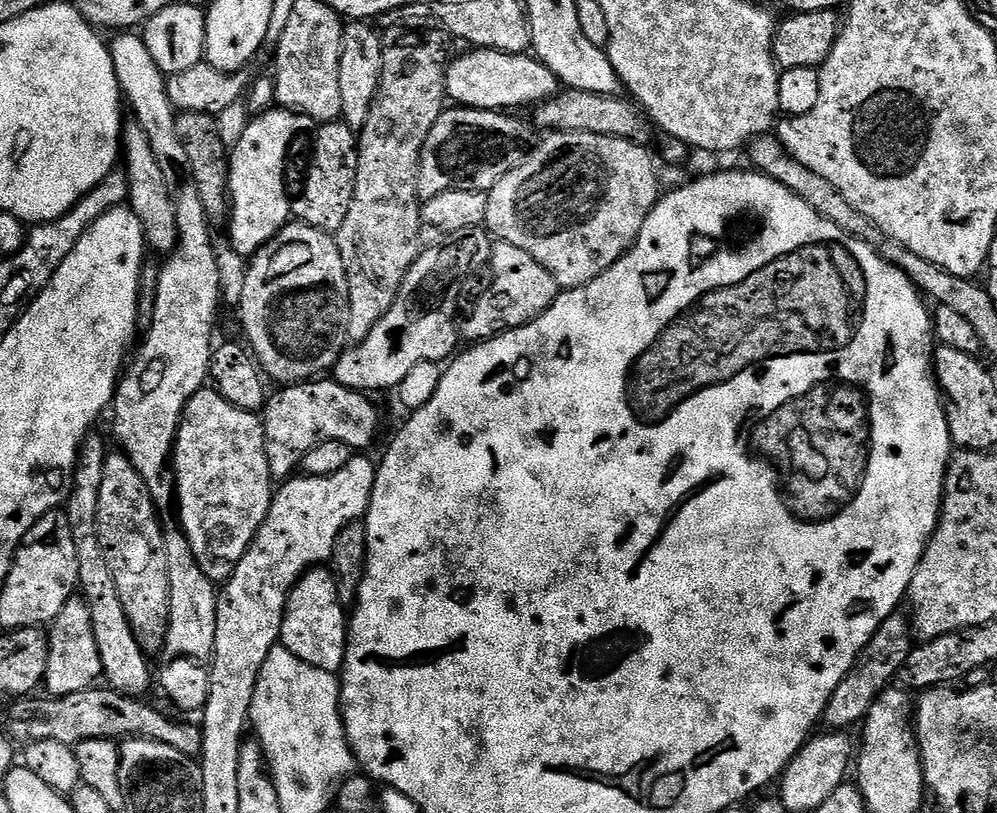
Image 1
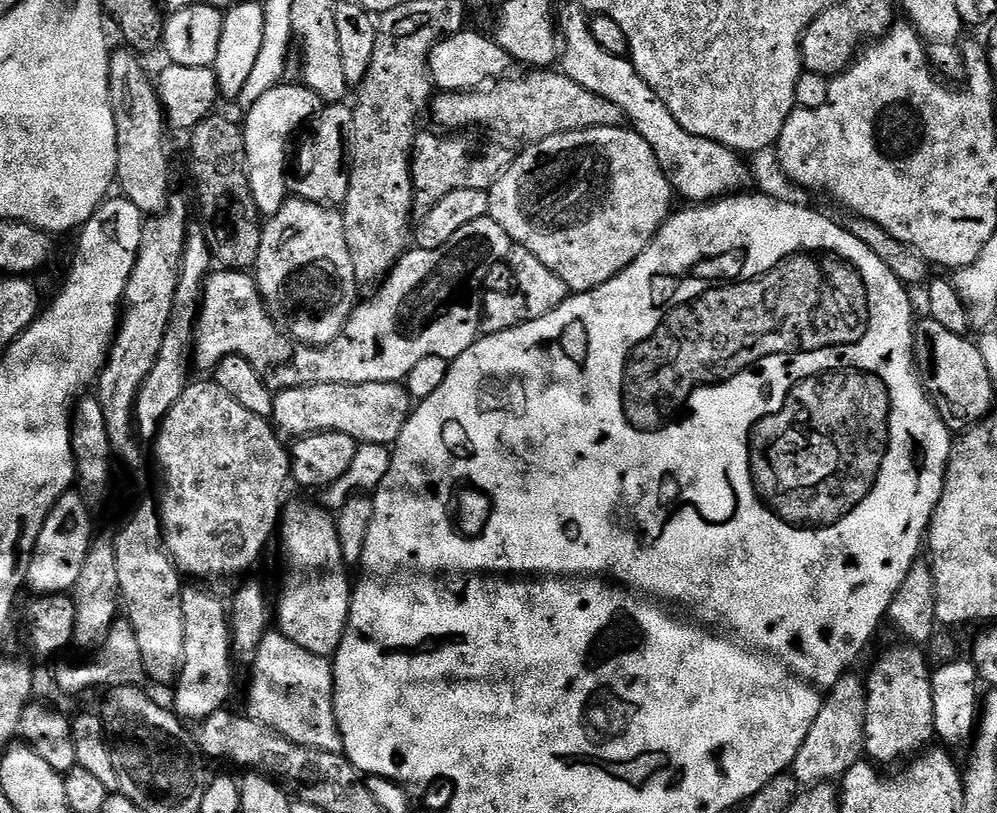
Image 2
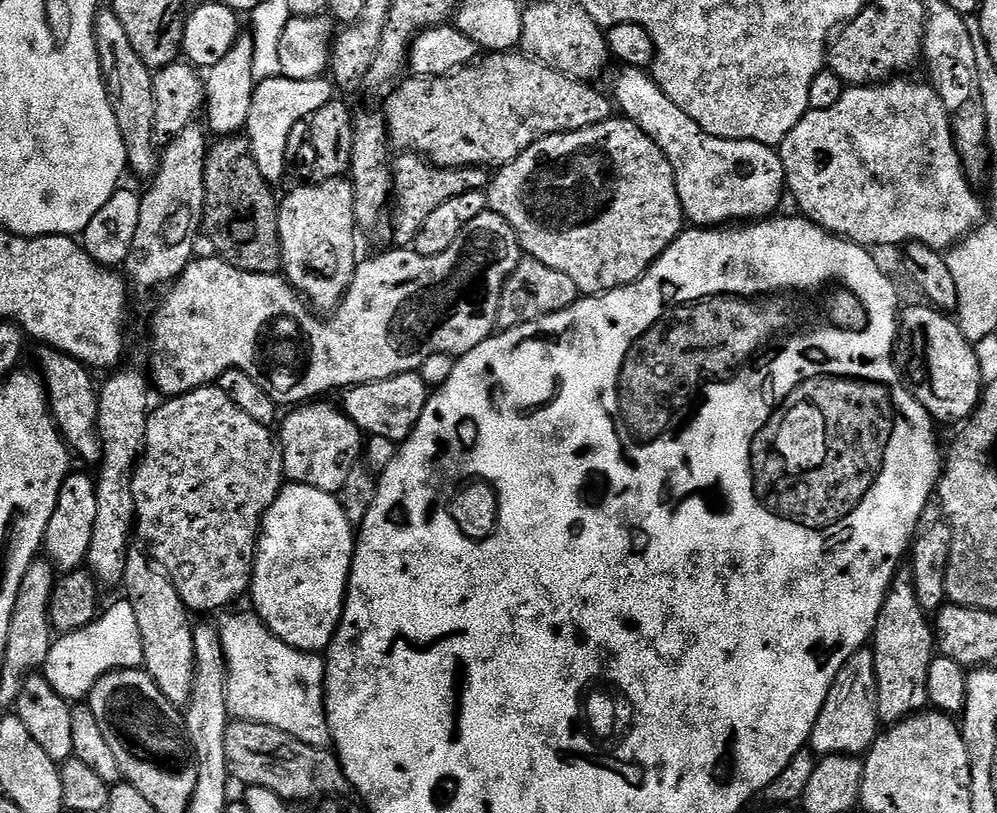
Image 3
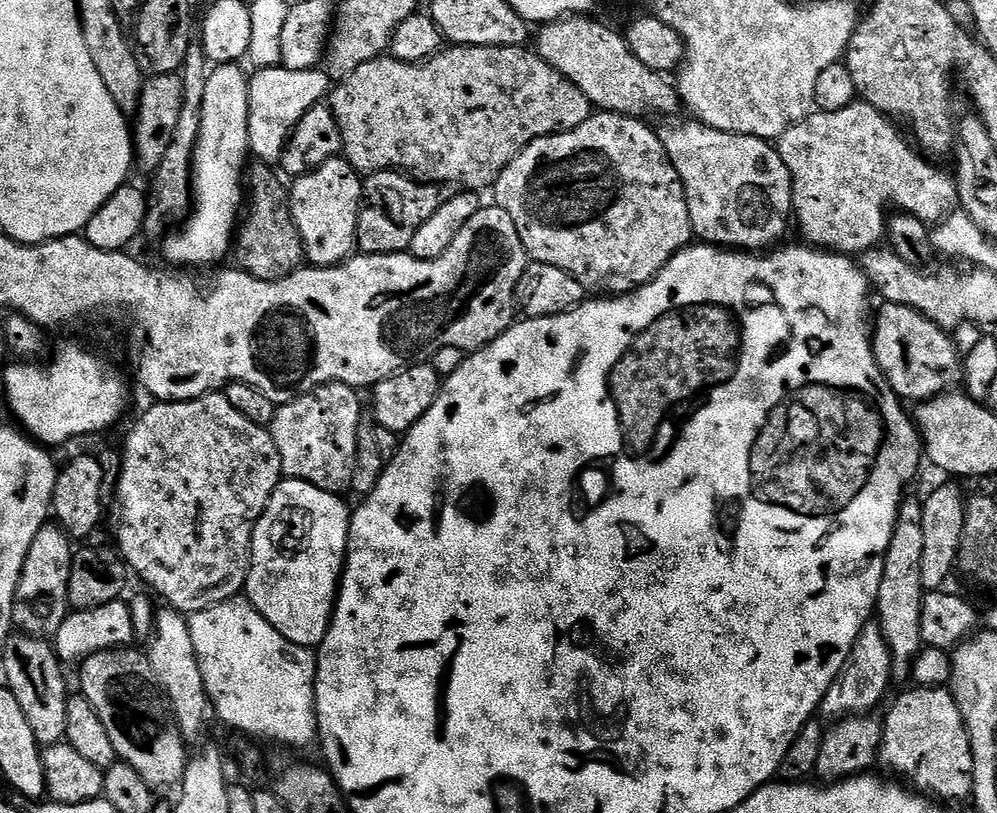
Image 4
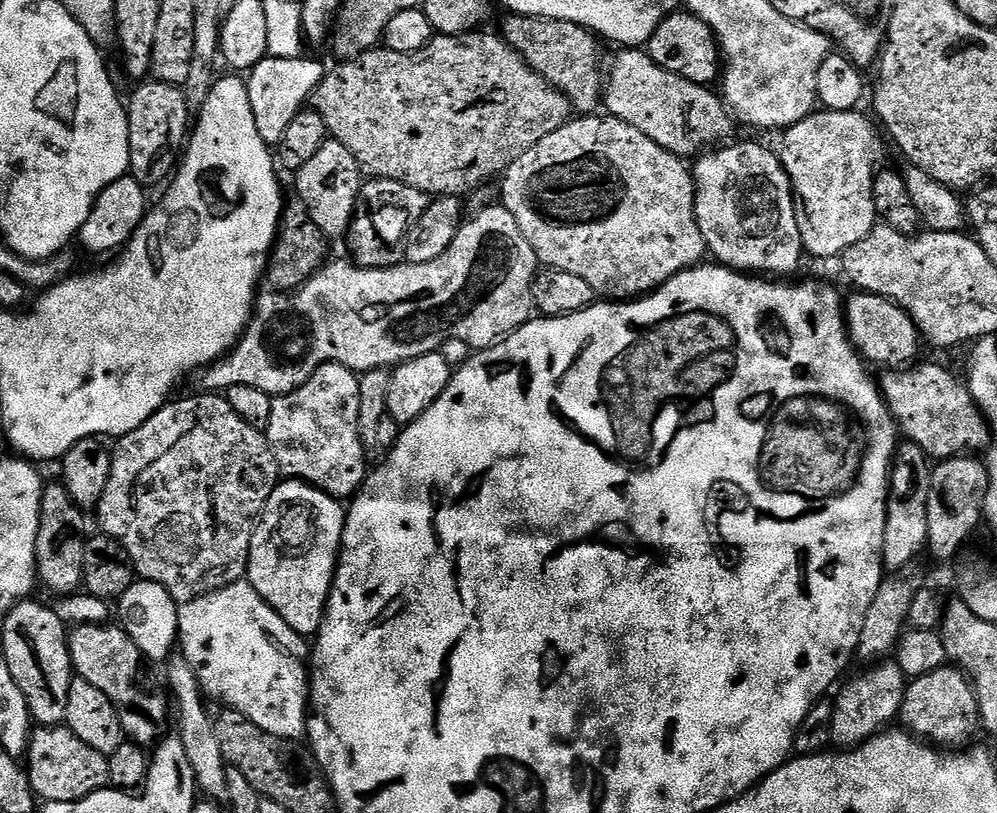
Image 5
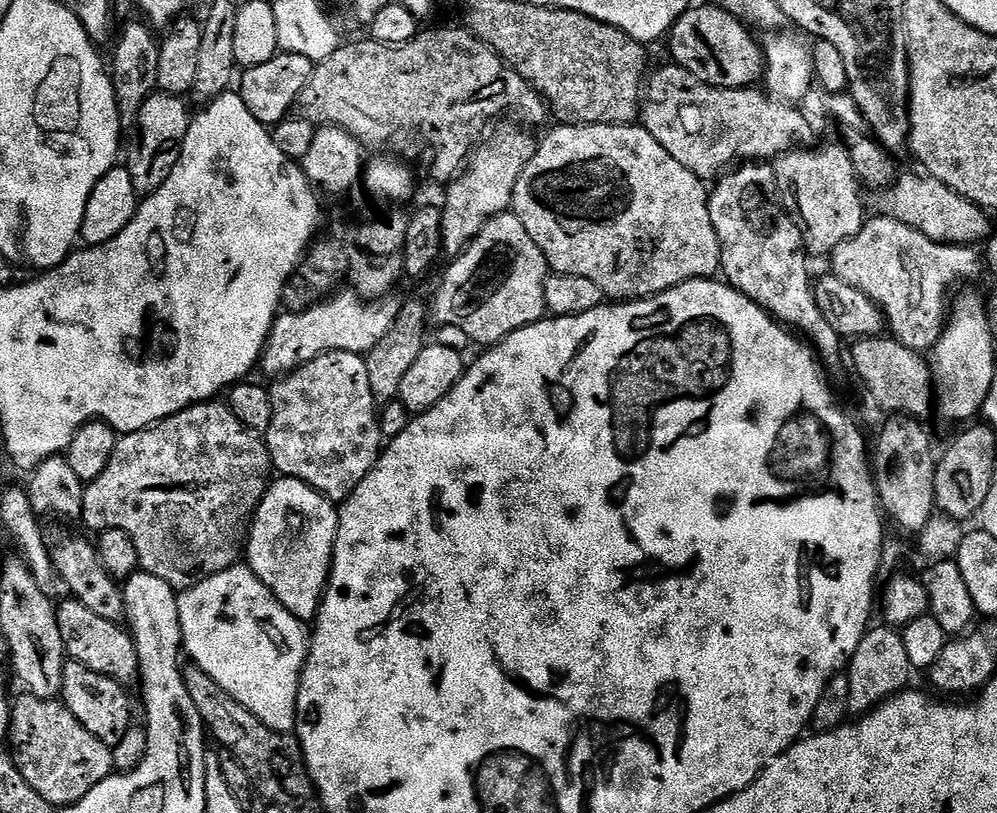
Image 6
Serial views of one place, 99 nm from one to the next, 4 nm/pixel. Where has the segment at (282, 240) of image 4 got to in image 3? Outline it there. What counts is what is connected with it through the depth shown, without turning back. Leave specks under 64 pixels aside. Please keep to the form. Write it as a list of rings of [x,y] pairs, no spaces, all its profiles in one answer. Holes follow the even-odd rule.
[[[247,135],[222,136],[209,147],[206,158],[206,202],[202,228],[206,236],[208,232],[208,240],[212,243],[211,251],[230,266],[258,274],[276,274],[281,271],[282,257],[278,234],[280,210],[278,196],[272,192],[275,192],[273,185],[269,184],[266,178],[262,178],[262,170],[258,170],[258,162],[254,162]]]

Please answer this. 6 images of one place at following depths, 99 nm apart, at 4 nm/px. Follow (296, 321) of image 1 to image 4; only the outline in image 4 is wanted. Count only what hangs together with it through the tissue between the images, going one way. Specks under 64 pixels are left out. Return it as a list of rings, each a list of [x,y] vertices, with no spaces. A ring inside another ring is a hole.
[[[337,158],[318,166],[314,171],[304,176],[297,176],[291,181],[290,210],[294,218],[294,226],[298,226],[298,234],[304,243],[304,254],[309,265],[318,268],[332,268],[335,264],[342,264],[349,256],[357,251],[356,227],[360,202],[364,199],[364,180],[347,160]]]

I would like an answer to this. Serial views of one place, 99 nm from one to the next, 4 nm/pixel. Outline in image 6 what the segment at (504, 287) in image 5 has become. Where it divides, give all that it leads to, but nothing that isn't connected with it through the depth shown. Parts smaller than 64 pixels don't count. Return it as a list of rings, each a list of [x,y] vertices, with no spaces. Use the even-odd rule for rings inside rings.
[[[511,211],[494,216],[468,247],[451,261],[452,265],[440,276],[440,285],[432,296],[430,316],[437,325],[453,324],[464,330],[472,342],[491,346],[505,340],[510,334],[545,319],[546,298],[544,287],[550,269],[538,242],[526,234],[526,226]],[[351,290],[337,291],[304,312],[281,311],[264,343],[262,369],[271,378],[283,378],[323,352],[366,354],[386,338],[393,319],[394,308],[388,302],[369,302]]]

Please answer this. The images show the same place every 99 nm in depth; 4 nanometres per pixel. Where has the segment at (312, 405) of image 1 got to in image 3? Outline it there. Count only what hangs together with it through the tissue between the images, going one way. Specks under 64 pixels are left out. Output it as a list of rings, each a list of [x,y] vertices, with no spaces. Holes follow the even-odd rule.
[[[419,371],[391,376],[378,382],[358,384],[347,389],[348,396],[342,403],[343,411],[360,427],[361,433],[378,438],[390,438],[402,442],[414,430],[418,418],[430,395],[430,387],[420,376]]]

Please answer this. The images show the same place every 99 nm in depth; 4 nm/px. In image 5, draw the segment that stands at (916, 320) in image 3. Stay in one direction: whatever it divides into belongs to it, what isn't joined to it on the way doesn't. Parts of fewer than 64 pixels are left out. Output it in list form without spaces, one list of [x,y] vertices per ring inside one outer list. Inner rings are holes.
[[[856,290],[853,293],[852,297],[847,297],[844,305],[844,319],[846,321],[848,336],[852,339],[852,345],[855,346],[861,357],[869,365],[877,364],[880,370],[899,370],[911,365],[917,359],[915,356],[920,352],[922,337],[920,331],[916,328],[916,323],[910,318],[910,314],[906,314],[906,310],[899,308],[893,300],[887,300],[873,292]]]

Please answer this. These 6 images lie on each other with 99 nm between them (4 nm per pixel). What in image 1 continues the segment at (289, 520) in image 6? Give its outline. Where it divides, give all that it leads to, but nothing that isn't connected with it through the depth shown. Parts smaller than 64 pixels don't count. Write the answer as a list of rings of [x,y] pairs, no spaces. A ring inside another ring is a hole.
[[[317,566],[304,574],[288,596],[280,644],[310,666],[336,674],[344,667],[349,623],[346,605],[340,601],[335,576],[327,567]]]

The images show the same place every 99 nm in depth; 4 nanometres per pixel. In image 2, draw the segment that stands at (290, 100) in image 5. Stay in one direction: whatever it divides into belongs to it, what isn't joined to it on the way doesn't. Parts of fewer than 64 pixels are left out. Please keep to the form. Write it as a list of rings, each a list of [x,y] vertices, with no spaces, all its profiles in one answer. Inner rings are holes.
[[[285,82],[274,90],[266,90],[252,108],[247,109],[245,120],[242,120],[246,150],[244,158],[248,165],[248,181],[252,197],[261,217],[271,218],[290,196],[290,180],[284,171],[288,168],[288,139],[320,111],[320,95],[310,90],[303,82],[291,84]]]

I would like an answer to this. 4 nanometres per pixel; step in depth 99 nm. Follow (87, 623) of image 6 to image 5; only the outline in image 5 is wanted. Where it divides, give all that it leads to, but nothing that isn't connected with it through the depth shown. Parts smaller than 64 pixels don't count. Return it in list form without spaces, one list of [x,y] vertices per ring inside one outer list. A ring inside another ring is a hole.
[[[112,622],[91,626],[77,624],[68,633],[68,649],[72,659],[73,673],[79,679],[90,682],[90,686],[98,686],[98,690],[102,690],[102,694],[106,694],[106,698],[110,700],[118,714],[118,722],[122,724],[125,737],[131,743],[141,746],[149,746],[148,744],[152,743],[155,745],[165,735],[164,727],[167,726],[168,720],[170,724],[169,693],[163,683],[152,684],[151,674],[144,669],[146,667],[144,657],[141,656],[138,646],[134,646],[134,642],[125,634],[123,628]]]

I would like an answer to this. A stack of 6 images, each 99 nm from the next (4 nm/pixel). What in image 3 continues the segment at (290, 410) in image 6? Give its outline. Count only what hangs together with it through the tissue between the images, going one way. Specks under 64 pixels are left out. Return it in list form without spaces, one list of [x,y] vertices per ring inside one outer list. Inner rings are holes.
[[[324,402],[293,407],[289,411],[292,413],[279,421],[278,443],[284,459],[284,475],[293,484],[305,484],[338,494],[342,486],[346,486],[350,470],[361,459],[362,433],[347,412],[337,405],[336,409],[332,404],[320,403]]]

